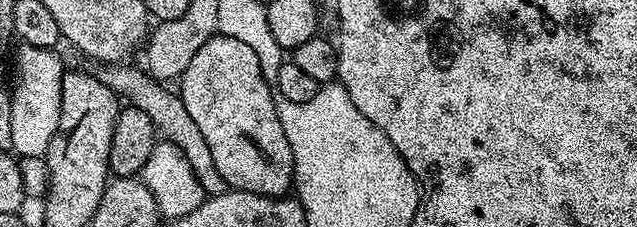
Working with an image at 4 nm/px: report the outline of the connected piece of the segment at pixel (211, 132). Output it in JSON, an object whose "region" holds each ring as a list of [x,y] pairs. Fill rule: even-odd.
{"region":[[[220,33],[211,36],[207,45],[202,45],[199,53],[195,53],[191,65],[187,65],[179,86],[181,103],[187,105],[191,121],[195,121],[199,133],[203,133],[211,148],[215,169],[219,169],[226,188],[281,197],[288,192],[285,190],[293,187],[291,145],[287,145],[287,133],[283,133],[283,125],[279,125],[275,113],[275,91],[263,77],[263,69],[259,69],[259,57],[255,57],[255,52],[246,43]]]}

